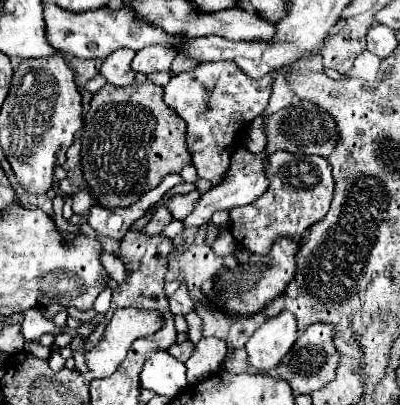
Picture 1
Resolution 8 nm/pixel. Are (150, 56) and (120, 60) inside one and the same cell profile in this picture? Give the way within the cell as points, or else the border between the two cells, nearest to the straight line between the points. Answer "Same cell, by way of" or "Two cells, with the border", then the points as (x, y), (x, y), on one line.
Two cells, with the border (136, 52), (136, 55), (135, 57), (133, 57), (131, 63), (131, 67), (137, 75)

